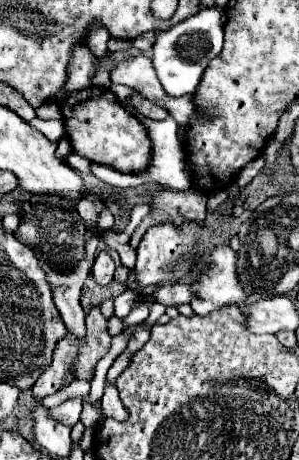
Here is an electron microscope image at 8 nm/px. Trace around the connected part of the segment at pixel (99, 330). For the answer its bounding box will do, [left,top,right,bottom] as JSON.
[32,307,112,403]

